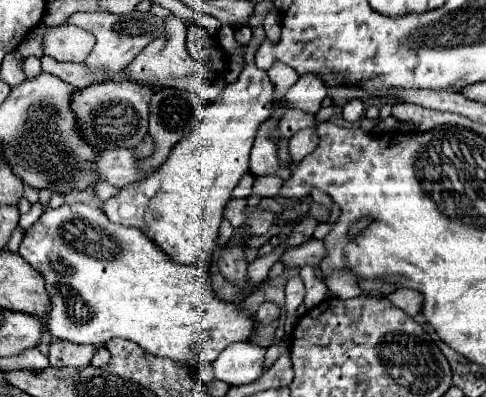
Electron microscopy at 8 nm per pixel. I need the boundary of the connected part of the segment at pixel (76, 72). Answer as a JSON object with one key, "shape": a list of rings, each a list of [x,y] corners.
{"shape":[[[42,56],[42,70],[50,72],[64,82],[76,86],[76,88],[86,88],[92,84],[92,74],[88,74],[88,68],[82,64],[72,64],[72,62],[58,62],[50,56]]]}

